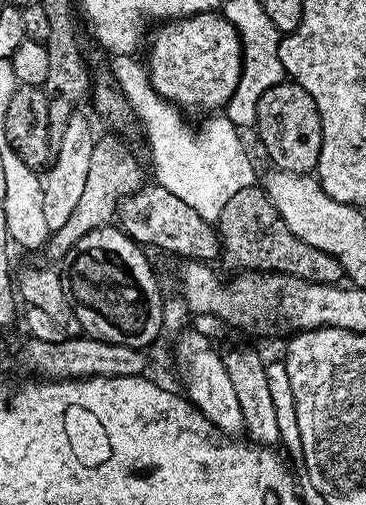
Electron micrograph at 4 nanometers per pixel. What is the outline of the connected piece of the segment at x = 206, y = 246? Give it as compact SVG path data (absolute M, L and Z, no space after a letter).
M156 183L142 184L140 189L134 190L122 197L117 204L116 224L130 239L142 247L154 245L157 249L166 249L169 253L178 253L189 261L213 263L216 257L222 256L221 238L216 228L203 215L198 215L183 199L171 195L167 187Z

